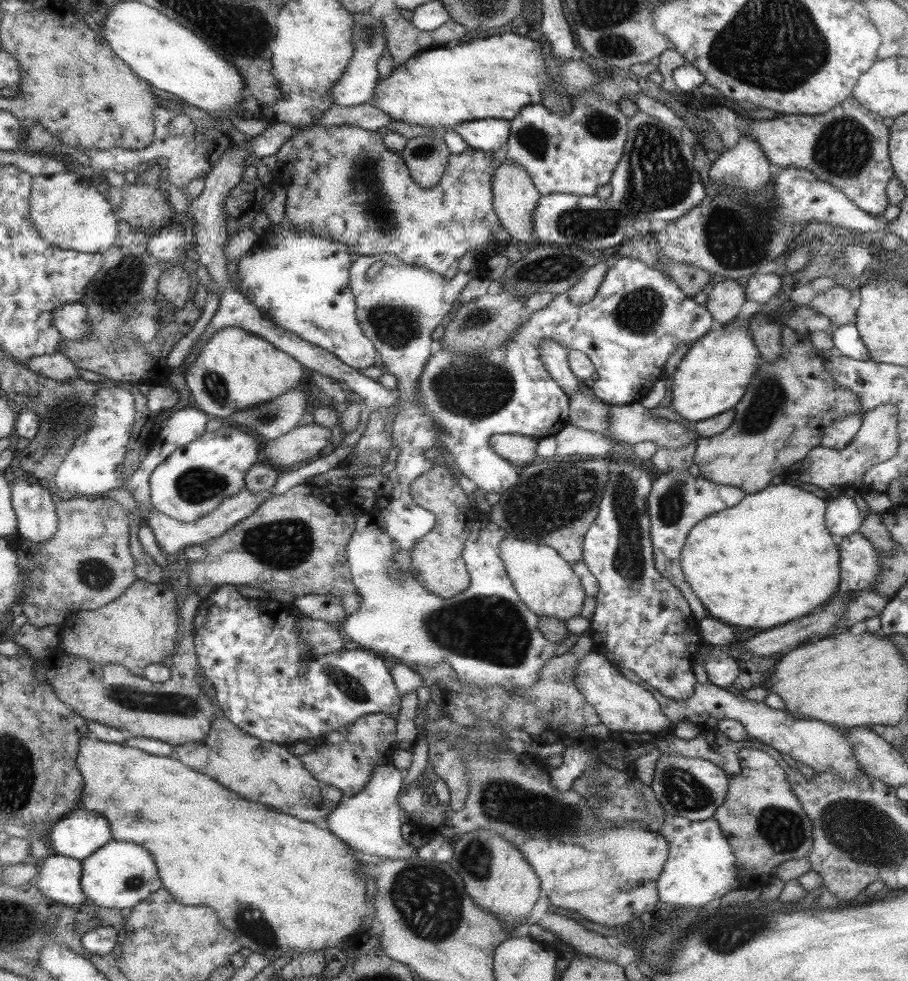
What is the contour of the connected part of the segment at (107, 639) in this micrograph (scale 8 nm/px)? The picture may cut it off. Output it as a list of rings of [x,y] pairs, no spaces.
[[[135,581],[123,596],[97,610],[74,613],[62,626],[60,650],[105,665],[123,665],[137,676],[145,677],[148,666],[171,656],[175,638],[179,638],[178,616],[175,616],[175,593],[167,584]]]

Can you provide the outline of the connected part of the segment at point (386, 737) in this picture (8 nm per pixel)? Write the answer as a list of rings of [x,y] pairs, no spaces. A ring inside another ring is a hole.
[[[387,714],[363,715],[350,722],[342,731],[344,741],[338,744],[323,742],[301,755],[300,761],[319,783],[336,788],[346,799],[365,788],[376,764],[391,761],[395,751],[396,721]]]

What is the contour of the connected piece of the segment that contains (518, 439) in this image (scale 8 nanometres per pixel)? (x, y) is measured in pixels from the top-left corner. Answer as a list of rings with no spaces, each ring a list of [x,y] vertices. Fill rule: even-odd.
[[[513,433],[496,434],[488,438],[488,443],[501,458],[510,462],[512,466],[521,466],[523,462],[534,462],[537,459],[535,454],[537,438]]]

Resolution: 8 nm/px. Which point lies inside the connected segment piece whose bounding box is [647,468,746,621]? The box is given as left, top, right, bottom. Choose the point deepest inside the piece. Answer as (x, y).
(677, 502)

